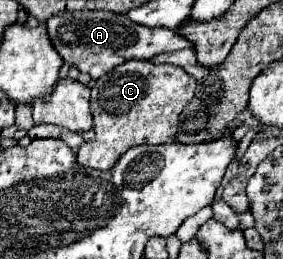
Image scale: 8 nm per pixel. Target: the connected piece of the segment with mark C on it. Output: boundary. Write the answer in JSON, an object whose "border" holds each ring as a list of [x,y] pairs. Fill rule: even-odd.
{"border":[[[126,61],[92,85],[90,111],[96,137],[78,149],[78,163],[84,167],[108,171],[120,155],[136,145],[162,145],[176,139],[178,115],[190,103],[196,91],[196,79],[182,67],[156,65],[150,61]]]}

